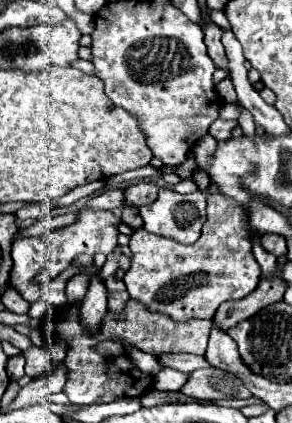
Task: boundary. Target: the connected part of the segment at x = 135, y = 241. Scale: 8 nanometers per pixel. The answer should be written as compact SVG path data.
M217 193L217 195L207 195L207 221L203 225L201 237L191 245L181 245L173 239L157 237L153 233L145 233L145 229L137 229L129 241L131 269L123 277L129 295L151 313L163 313L173 321L191 321L191 319L213 319L221 303L231 299L237 301L253 293L253 289L261 281L261 269L253 257L253 243L249 239L251 235L245 229L247 227L245 213L247 211L243 205Z

